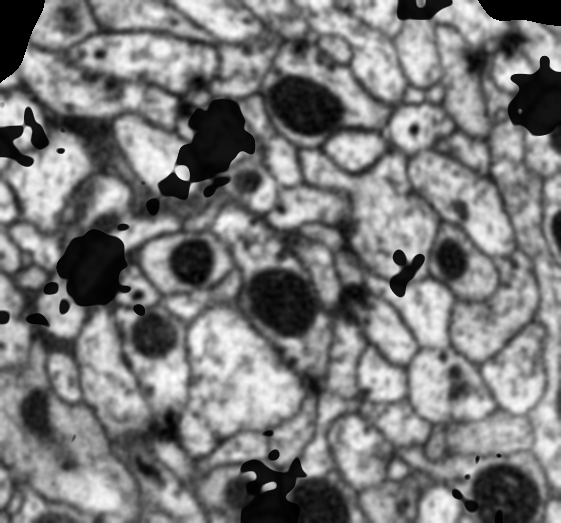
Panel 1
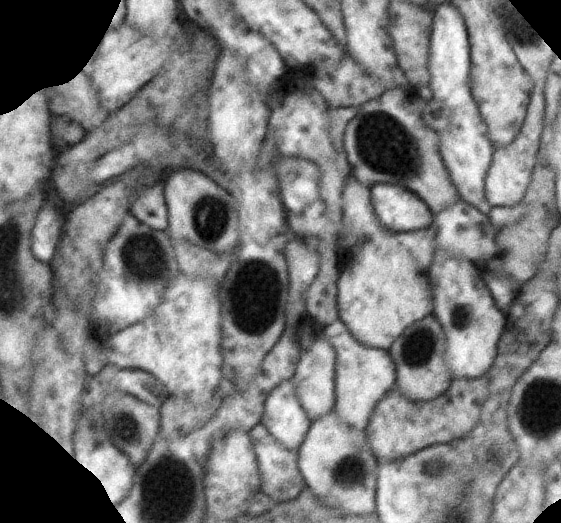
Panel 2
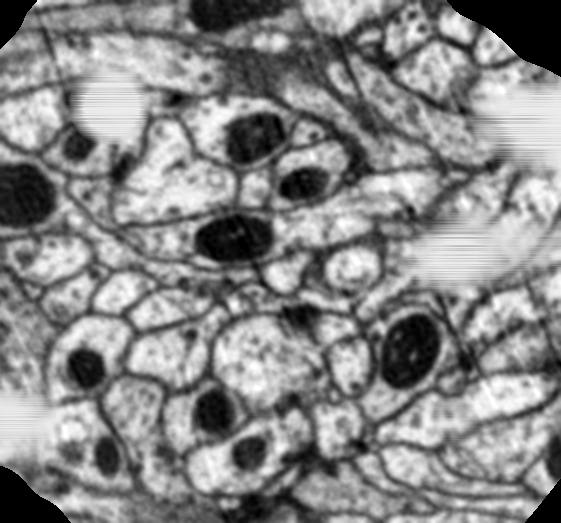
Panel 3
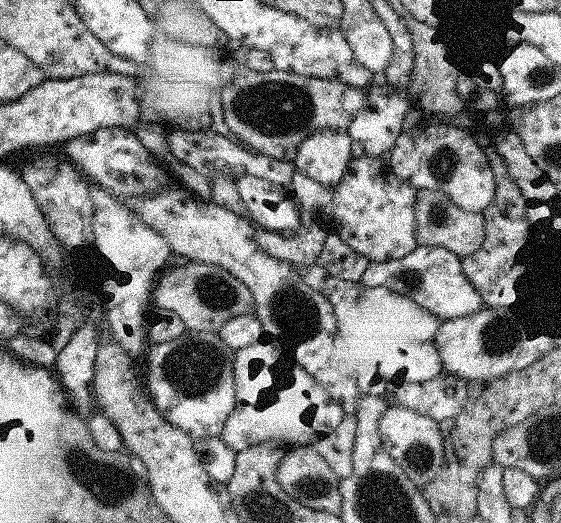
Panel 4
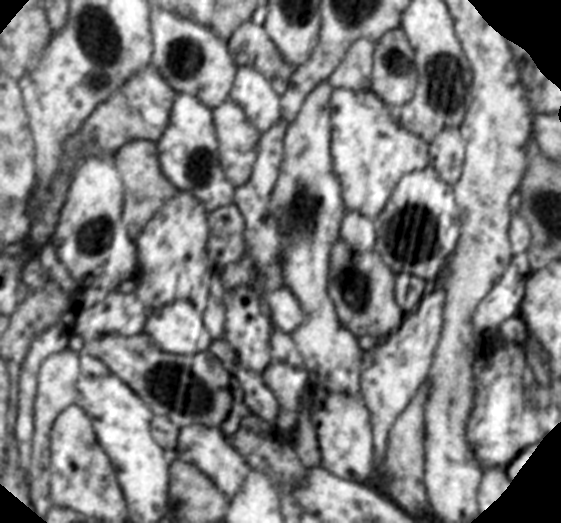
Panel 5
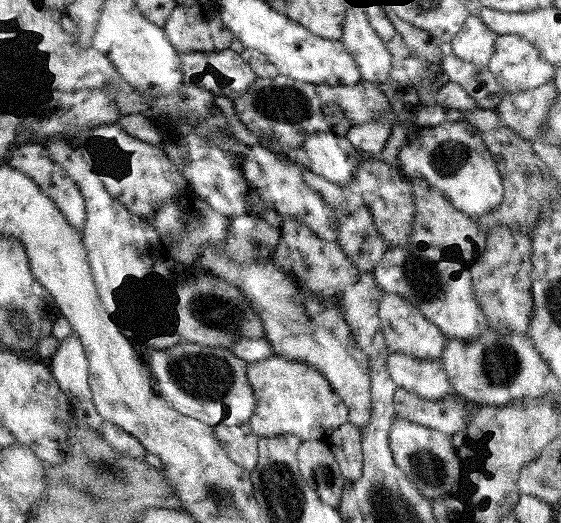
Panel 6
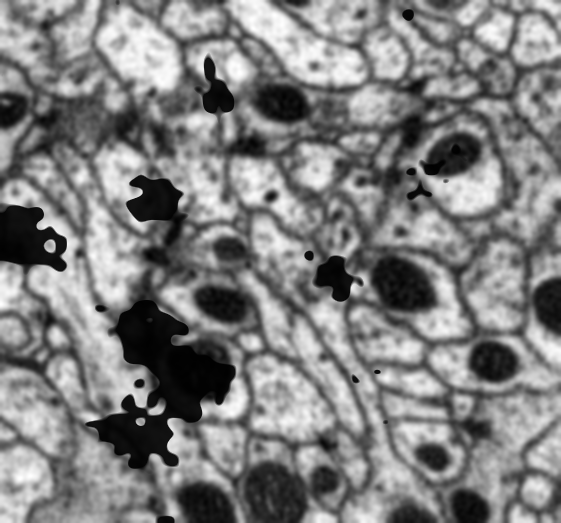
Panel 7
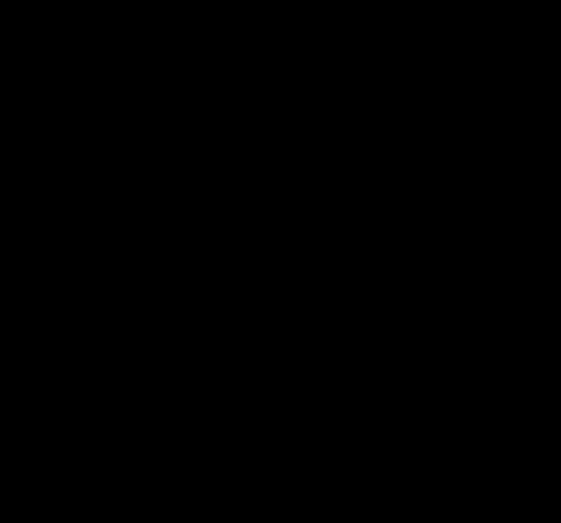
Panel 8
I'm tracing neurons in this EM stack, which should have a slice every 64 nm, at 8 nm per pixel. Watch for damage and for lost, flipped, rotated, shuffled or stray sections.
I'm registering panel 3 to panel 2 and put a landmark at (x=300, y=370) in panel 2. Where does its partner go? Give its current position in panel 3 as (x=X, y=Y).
(x=176, y=292)

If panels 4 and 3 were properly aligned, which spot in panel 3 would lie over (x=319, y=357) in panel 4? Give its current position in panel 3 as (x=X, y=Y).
(x=174, y=236)

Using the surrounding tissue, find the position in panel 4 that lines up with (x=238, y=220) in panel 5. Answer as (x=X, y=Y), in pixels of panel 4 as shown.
(x=343, y=274)

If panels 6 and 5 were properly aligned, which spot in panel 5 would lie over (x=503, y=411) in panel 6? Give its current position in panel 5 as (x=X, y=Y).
(x=207, y=17)

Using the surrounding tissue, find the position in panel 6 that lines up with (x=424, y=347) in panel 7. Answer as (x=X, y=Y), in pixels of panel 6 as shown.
(x=444, y=347)

